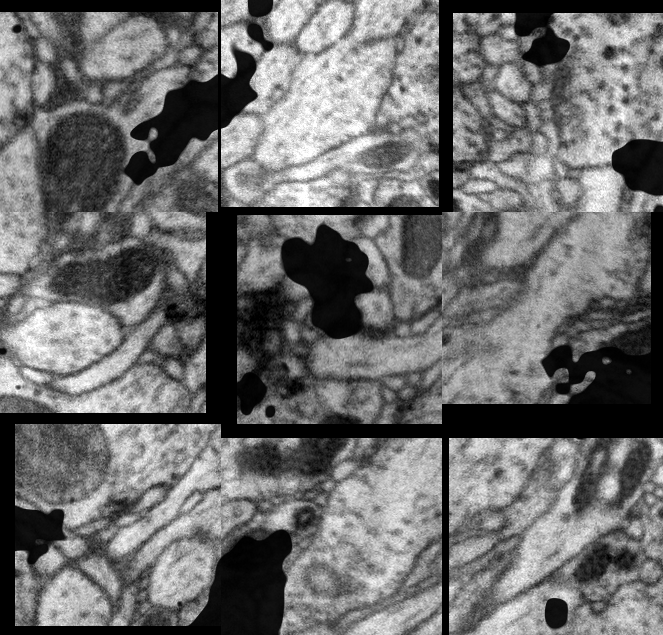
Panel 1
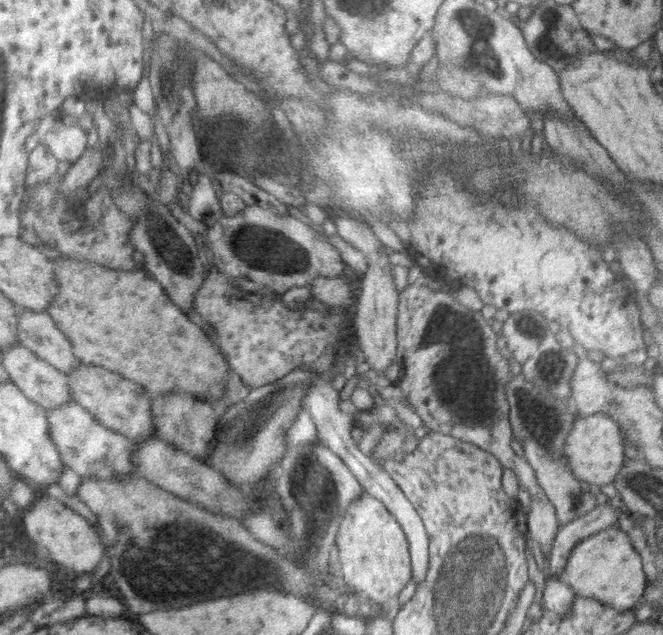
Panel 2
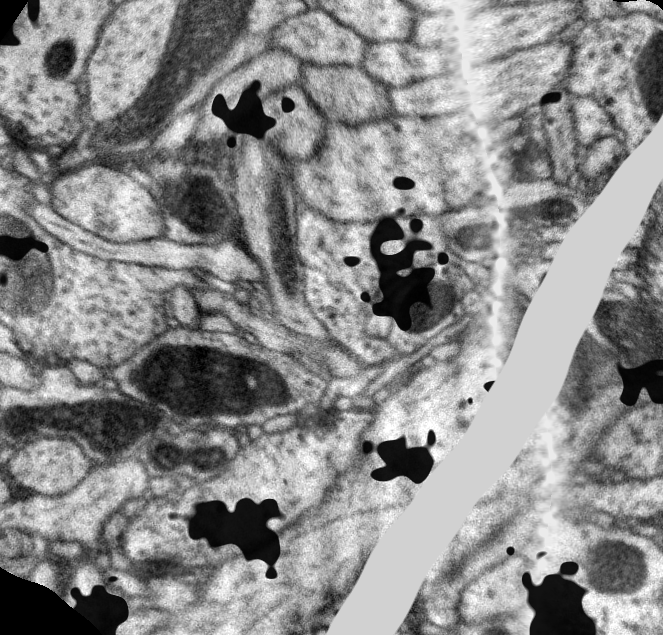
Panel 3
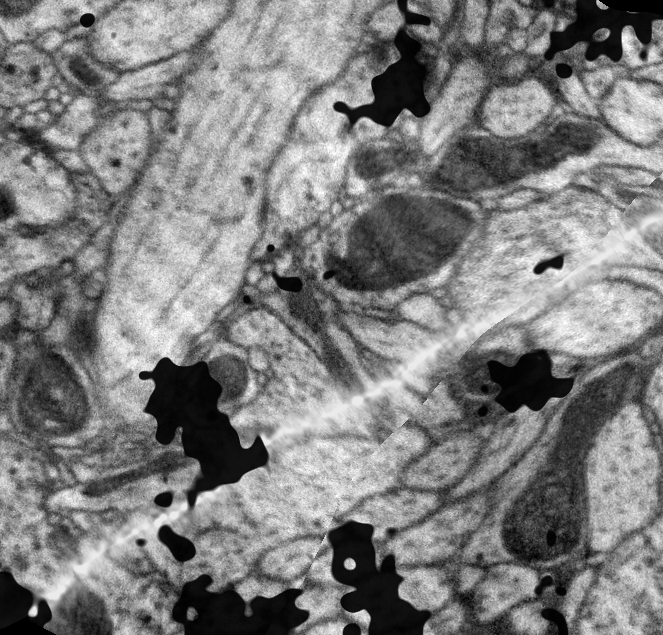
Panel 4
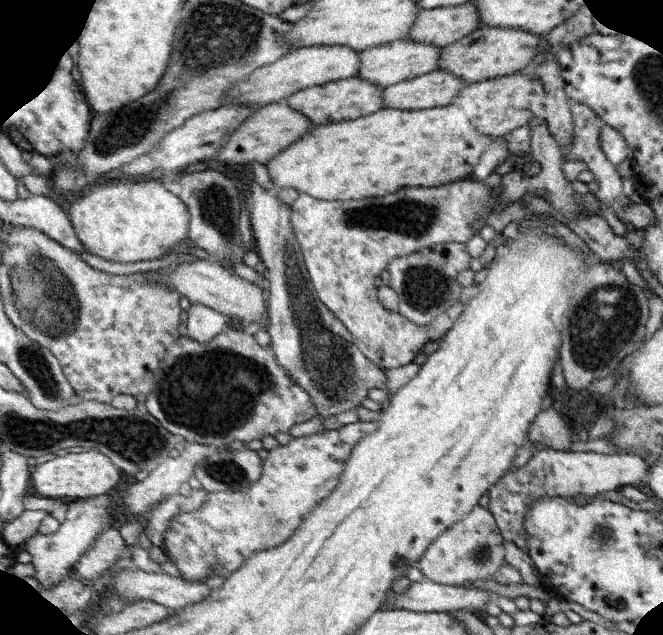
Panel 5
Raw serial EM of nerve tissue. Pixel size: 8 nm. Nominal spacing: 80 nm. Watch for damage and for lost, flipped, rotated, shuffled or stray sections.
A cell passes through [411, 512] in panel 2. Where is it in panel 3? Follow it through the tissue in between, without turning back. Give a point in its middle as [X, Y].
[229, 262]

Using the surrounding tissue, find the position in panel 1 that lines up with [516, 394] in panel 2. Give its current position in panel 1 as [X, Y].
[231, 514]

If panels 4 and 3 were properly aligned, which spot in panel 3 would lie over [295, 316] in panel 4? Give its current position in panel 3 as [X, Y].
[330, 349]

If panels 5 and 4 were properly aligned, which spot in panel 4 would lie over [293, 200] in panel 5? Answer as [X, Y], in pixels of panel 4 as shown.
[382, 426]

